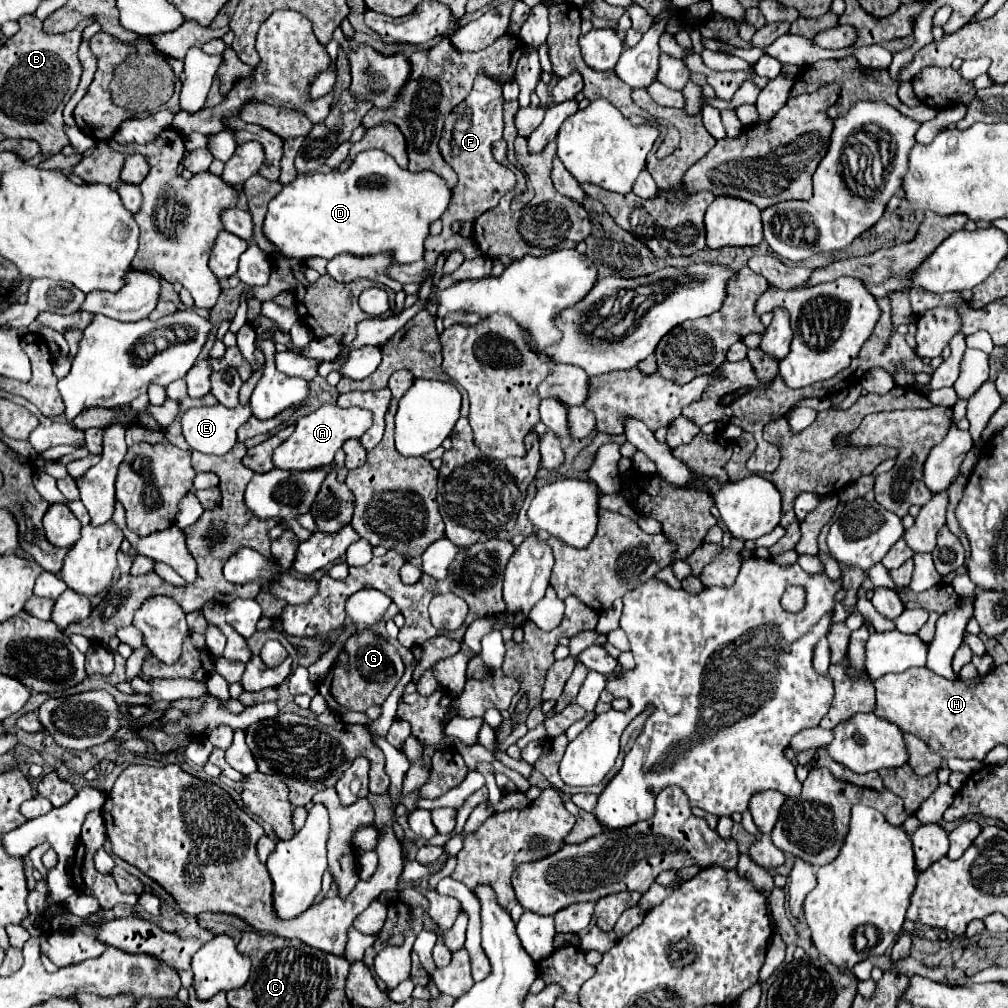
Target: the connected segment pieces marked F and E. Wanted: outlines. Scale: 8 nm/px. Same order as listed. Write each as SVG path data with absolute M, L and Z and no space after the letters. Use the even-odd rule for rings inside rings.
M477 76L471 94L459 108L455 108L443 128L443 136L439 140L439 150L443 158L449 160L449 164L455 168L459 176L459 184L453 188L455 200L447 208L447 212L441 216L443 220L443 230L440 235L429 236L425 241L425 258L424 260L430 267L440 254L445 251L458 249L463 254L465 260L472 260L481 255L479 248L472 239L463 238L458 233L453 233L451 225L455 220L467 222L479 218L483 212L495 208L499 200L517 184L515 172L499 164L493 158L493 142L503 138L503 96L501 96L501 84L495 84L493 80L487 80L485 76Z
M249 406L191 408L181 414L183 436L191 448L205 454L227 454L237 442L237 428L251 418Z

